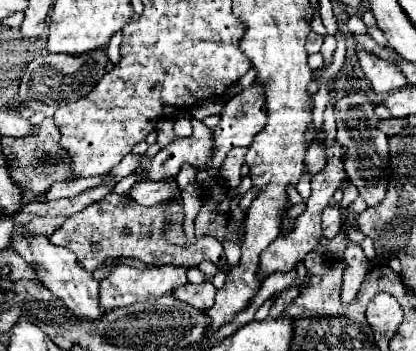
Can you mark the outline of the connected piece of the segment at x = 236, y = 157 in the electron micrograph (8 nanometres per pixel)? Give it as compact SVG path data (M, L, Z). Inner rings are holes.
M236 147L232 149L232 153L228 153L226 161L220 167L220 173L224 175L226 183L230 187L238 187L240 185L240 169L244 165L244 155L246 155L248 147Z

